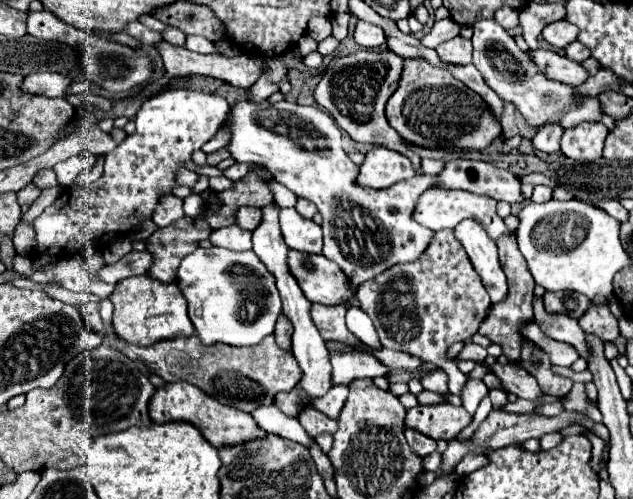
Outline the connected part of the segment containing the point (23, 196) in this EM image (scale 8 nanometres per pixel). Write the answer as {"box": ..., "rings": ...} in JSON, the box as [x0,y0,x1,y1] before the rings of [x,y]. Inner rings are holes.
{"box":[16,184,41,205],"rings":[[[29,184],[24,189],[21,189],[16,193],[17,202],[19,205],[32,205],[34,201],[36,201],[36,197],[39,197],[41,194],[41,189],[34,186],[33,184]]]}

